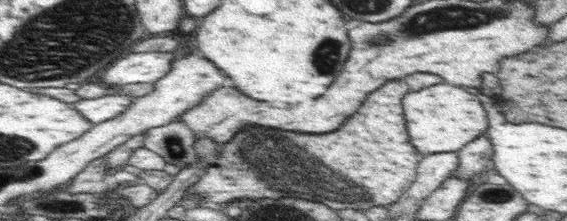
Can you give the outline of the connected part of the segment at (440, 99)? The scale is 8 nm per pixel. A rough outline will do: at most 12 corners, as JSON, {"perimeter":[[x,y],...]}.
{"perimeter":[[439,83],[403,97],[417,152],[459,152],[488,130],[477,95]]}

